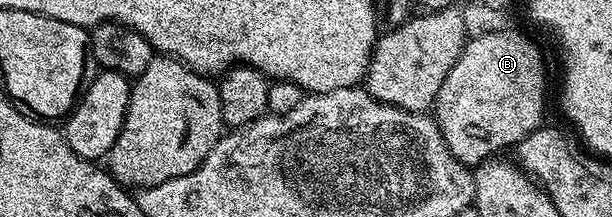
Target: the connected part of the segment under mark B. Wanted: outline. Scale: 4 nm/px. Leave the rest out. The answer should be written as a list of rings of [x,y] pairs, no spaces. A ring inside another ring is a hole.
[[[506,29],[504,31],[485,33],[483,36],[471,37],[467,40],[467,46],[463,48],[461,57],[457,57],[455,64],[449,69],[441,89],[437,93],[433,104],[433,118],[435,124],[439,126],[439,132],[451,155],[468,165],[478,165],[487,162],[488,159],[498,156],[502,147],[507,149],[514,148],[515,144],[520,143],[529,133],[533,133],[538,127],[544,126],[543,110],[547,107],[547,67],[543,64],[543,51],[527,35],[522,35],[519,31]]]

